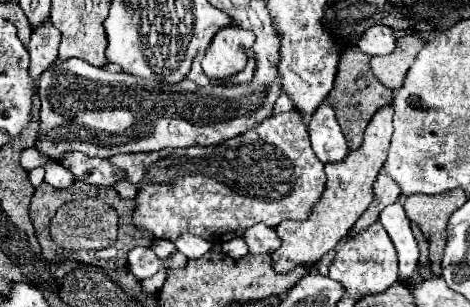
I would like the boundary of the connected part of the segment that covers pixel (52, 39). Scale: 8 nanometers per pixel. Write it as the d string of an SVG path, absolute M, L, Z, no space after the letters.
M47 21L43 27L33 31L31 43L29 43L29 55L31 55L29 75L31 75L31 81L37 83L41 73L45 73L45 69L49 69L49 65L57 59L59 41L61 41L61 35L57 29L53 29L51 21Z

